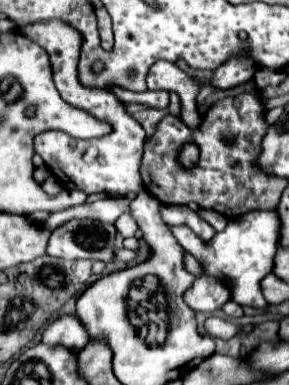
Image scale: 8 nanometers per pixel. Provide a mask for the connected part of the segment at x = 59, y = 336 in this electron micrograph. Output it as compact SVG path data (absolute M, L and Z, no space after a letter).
M65 315L45 329L43 343L49 347L63 345L73 353L79 353L89 343L89 335L75 315Z

